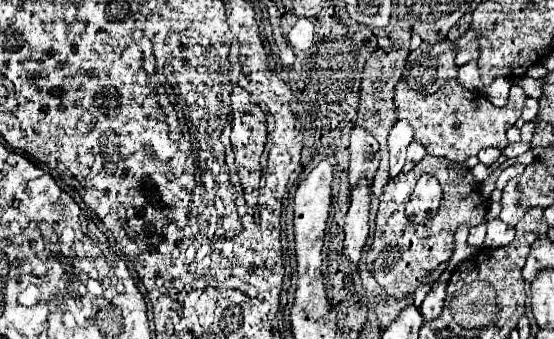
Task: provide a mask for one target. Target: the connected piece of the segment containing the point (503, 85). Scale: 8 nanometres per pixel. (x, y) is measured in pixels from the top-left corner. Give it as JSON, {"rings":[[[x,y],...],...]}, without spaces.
{"rings":[[[496,78],[490,86],[482,88],[482,94],[494,104],[494,106],[504,106],[508,100],[508,92],[510,92],[510,78]]]}

